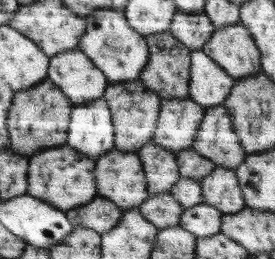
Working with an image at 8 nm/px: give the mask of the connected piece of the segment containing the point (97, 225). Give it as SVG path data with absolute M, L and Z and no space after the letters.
M97 194L91 203L65 212L73 229L91 228L102 236L111 228L116 228L123 218L123 211L113 200L107 200Z

